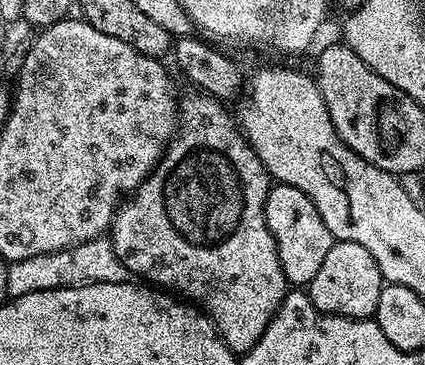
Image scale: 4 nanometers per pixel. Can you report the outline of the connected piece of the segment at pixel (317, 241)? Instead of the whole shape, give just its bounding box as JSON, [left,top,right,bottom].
[265,184,336,286]

